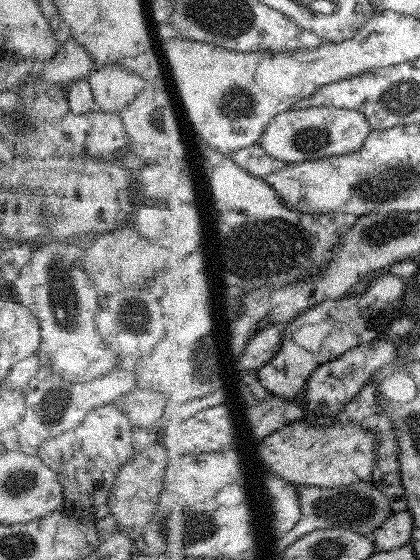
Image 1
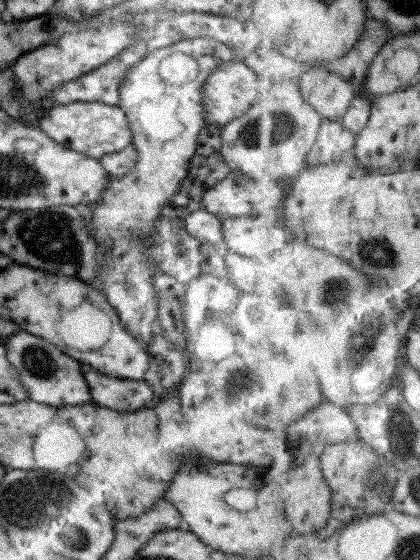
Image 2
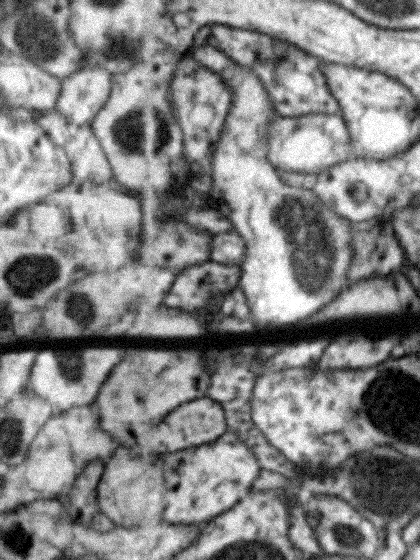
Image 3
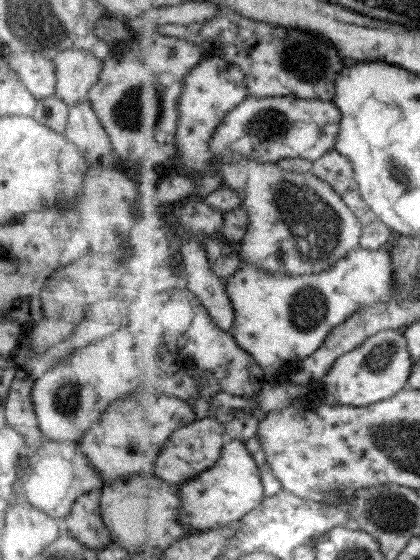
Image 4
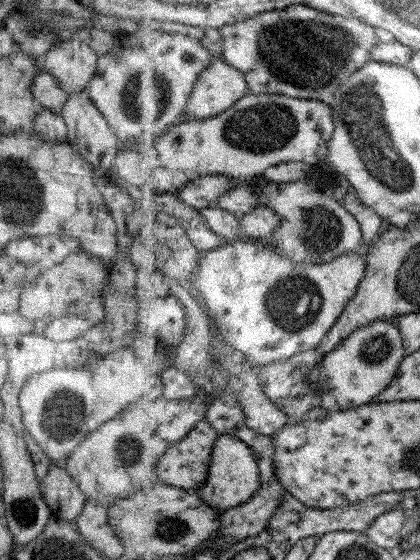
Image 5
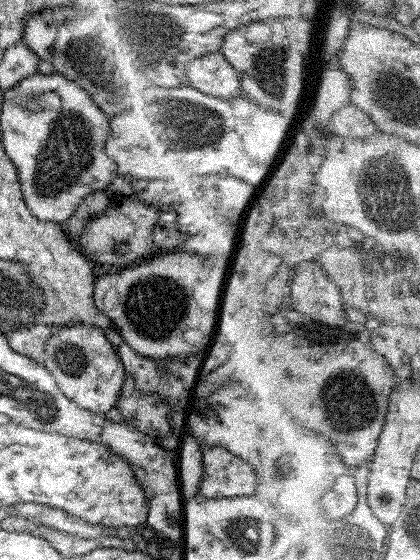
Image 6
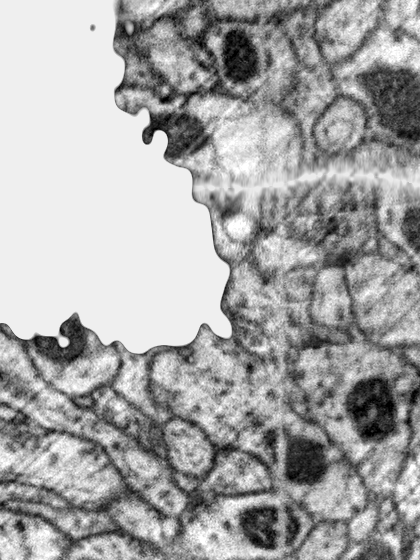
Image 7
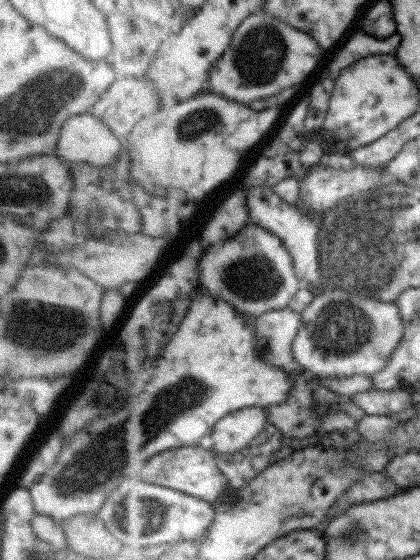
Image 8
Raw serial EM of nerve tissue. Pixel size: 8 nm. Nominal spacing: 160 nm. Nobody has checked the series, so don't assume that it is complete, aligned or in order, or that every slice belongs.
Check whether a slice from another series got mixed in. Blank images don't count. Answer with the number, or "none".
none

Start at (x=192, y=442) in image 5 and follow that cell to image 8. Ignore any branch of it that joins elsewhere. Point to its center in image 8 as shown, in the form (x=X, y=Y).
(x=192, y=470)

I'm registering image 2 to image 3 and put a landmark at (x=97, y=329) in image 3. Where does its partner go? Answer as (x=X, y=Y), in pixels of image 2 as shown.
(x=319, y=314)

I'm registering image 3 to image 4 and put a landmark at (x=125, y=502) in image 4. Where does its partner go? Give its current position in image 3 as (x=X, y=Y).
(x=123, y=485)

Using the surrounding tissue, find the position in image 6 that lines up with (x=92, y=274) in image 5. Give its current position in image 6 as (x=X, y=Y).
(x=312, y=261)

